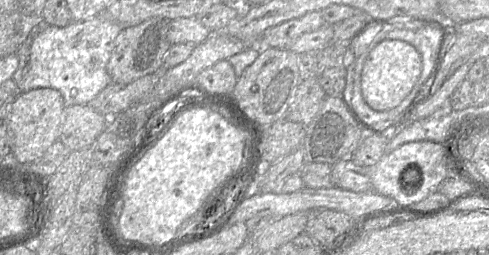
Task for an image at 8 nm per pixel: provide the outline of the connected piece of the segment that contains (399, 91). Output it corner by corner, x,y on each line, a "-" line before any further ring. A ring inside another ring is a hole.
387,39
377,44
368,54
361,73
361,93
374,111
388,111
397,107
412,91
422,70
422,59
411,44

